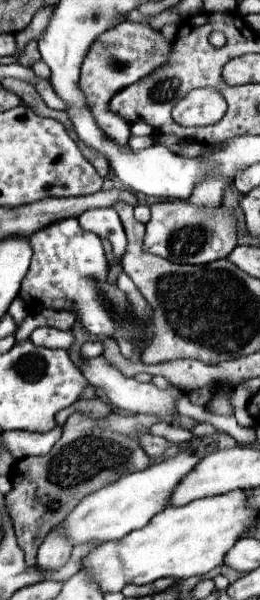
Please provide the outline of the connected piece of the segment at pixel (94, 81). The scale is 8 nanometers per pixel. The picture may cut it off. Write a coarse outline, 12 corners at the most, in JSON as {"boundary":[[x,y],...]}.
{"boundary":[[125,20],[87,50],[81,86],[99,128],[127,144],[109,100],[165,64],[171,42]]}

